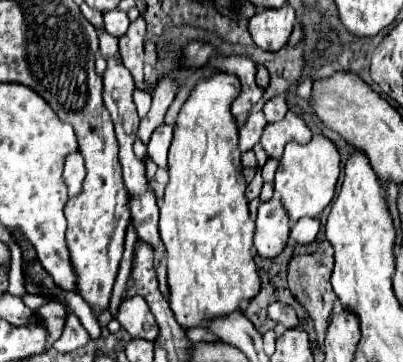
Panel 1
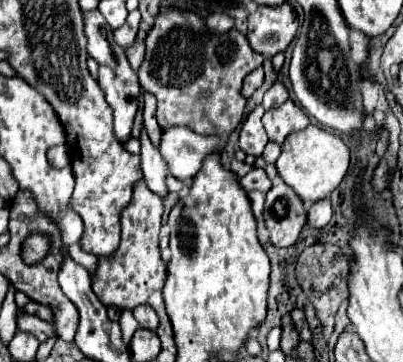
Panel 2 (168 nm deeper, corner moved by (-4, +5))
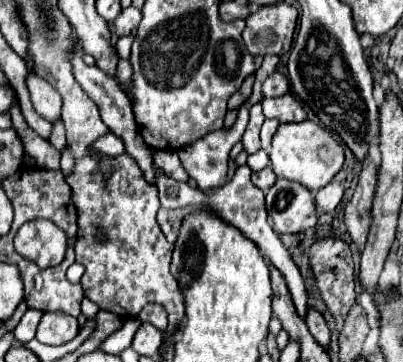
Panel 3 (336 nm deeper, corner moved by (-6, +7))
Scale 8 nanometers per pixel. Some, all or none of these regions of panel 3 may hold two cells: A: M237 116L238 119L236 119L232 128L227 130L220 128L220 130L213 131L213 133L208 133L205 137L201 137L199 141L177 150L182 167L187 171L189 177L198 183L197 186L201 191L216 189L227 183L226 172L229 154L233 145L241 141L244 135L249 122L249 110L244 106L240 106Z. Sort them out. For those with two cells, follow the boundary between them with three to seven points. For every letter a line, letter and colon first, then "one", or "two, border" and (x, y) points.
A: one

